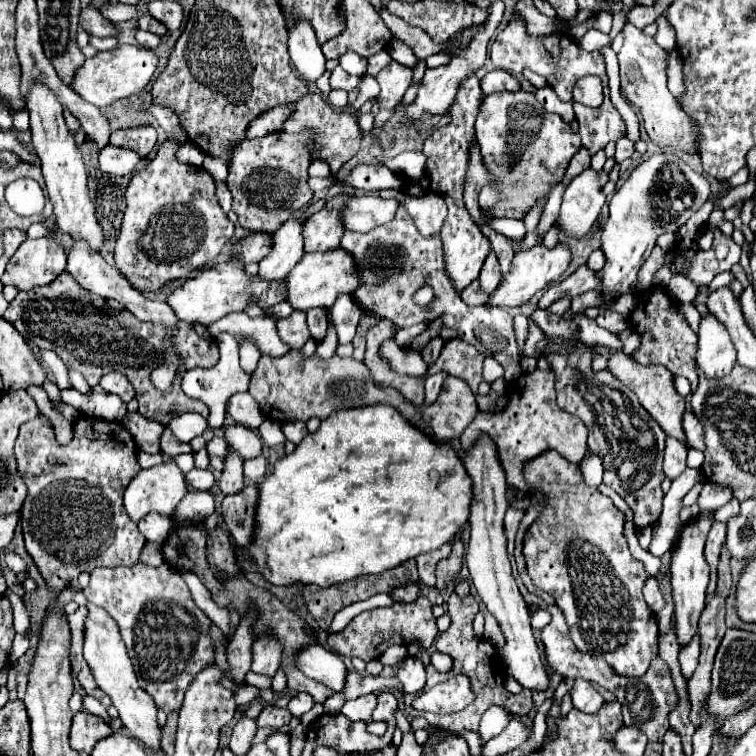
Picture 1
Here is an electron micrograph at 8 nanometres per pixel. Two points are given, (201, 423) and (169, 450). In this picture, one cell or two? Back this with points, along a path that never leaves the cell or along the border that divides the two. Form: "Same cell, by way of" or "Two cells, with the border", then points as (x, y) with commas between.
Two cells, with the border (166, 427), (169, 428), (169, 430), (171, 430), (171, 432), (181, 442), (191, 443)

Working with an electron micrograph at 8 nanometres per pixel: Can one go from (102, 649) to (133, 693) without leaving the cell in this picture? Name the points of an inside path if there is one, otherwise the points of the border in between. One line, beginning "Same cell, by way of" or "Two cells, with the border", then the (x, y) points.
Same cell, by way of (115, 673)

